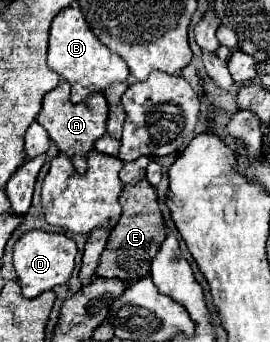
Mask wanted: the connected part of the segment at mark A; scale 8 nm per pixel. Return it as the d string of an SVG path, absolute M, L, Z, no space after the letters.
M59 82L59 86L43 96L41 112L37 116L37 122L47 130L49 138L57 144L61 152L65 152L73 163L73 156L84 154L87 156L93 148L95 140L105 134L105 122L107 122L107 100L103 94L89 94L89 98L81 104L71 104L69 100L69 82Z

